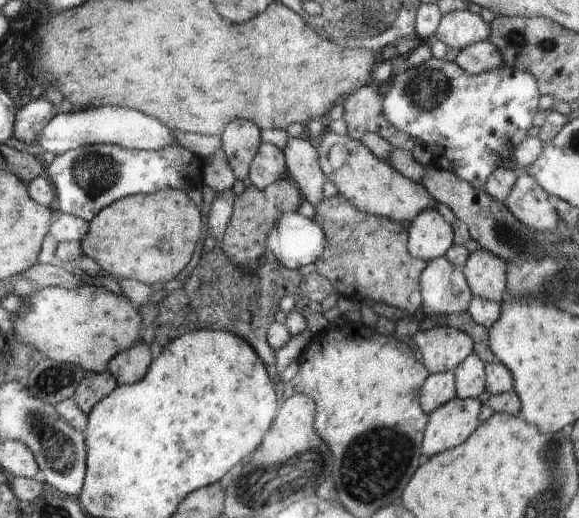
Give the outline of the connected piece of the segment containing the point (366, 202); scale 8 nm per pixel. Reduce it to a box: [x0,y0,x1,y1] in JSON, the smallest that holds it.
[316,131,435,222]

